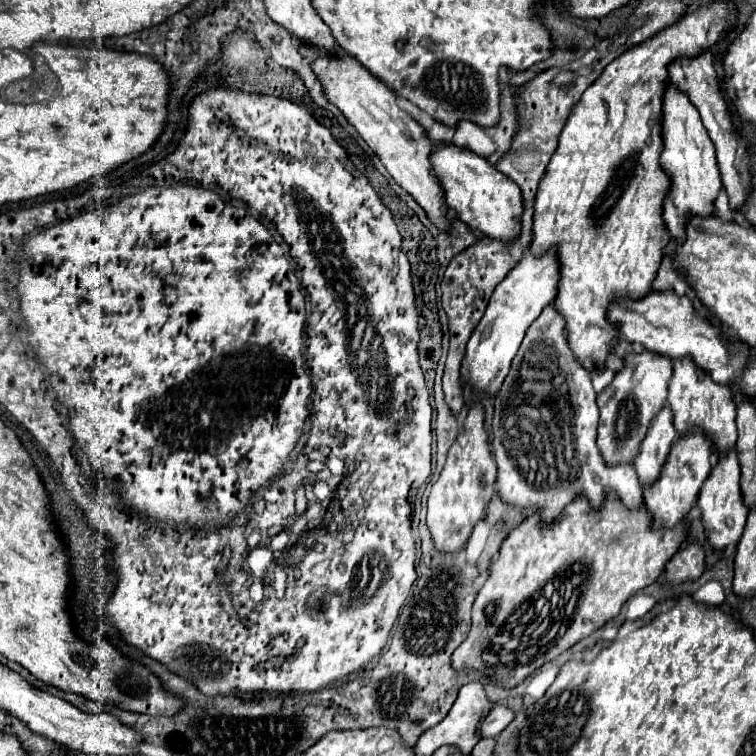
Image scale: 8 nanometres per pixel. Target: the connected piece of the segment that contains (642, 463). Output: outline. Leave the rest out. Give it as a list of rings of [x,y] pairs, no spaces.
[[[662,408],[662,412],[658,412],[658,416],[654,416],[650,422],[646,438],[640,444],[638,458],[634,458],[634,468],[638,472],[640,484],[652,484],[658,478],[676,436],[678,432],[672,424],[670,408]]]

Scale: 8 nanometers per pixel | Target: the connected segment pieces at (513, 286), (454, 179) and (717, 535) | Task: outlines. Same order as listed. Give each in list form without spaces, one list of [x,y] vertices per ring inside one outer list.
[[[554,248],[550,252],[544,252],[542,256],[534,256],[530,250],[522,256],[516,268],[510,270],[508,276],[494,290],[484,318],[480,320],[468,342],[466,358],[462,362],[462,384],[488,390],[490,394],[496,394],[500,390],[526,330],[540,316],[540,312],[554,302],[558,294],[558,276],[560,264],[558,252],[554,252]]]
[[[454,144],[434,146],[430,162],[446,190],[446,204],[456,212],[456,216],[468,224],[472,230],[500,242],[516,240],[522,228],[522,192],[518,184],[510,182],[502,172],[498,172],[484,158],[476,156],[468,148]]]
[[[730,452],[726,460],[718,460],[706,478],[706,484],[702,486],[702,492],[698,494],[698,504],[702,506],[702,520],[704,528],[708,532],[710,546],[722,550],[724,546],[732,546],[740,540],[744,524],[746,524],[746,506],[742,504],[742,490],[738,488],[740,472],[738,472],[738,456]]]

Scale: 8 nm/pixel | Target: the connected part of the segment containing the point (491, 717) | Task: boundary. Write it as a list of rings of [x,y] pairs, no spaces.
[[[496,704],[490,714],[484,718],[482,726],[480,726],[480,732],[482,732],[482,738],[490,738],[490,736],[498,736],[512,720],[514,720],[514,710],[508,708],[508,706],[500,706]]]

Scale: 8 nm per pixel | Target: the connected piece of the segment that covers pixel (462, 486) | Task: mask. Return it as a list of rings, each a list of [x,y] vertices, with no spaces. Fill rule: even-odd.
[[[480,402],[470,404],[462,424],[462,438],[462,444],[456,440],[448,450],[442,474],[428,496],[426,522],[432,532],[434,546],[442,552],[456,552],[466,544],[472,528],[486,514],[496,482],[496,464],[490,454],[488,434],[484,430],[484,406]]]

